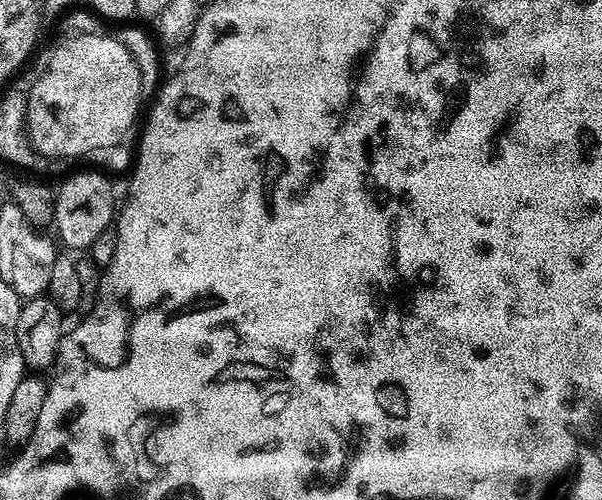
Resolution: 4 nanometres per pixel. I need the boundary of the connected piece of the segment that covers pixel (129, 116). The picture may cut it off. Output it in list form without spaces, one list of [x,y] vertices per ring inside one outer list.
[[[112,34],[109,39],[84,38],[68,43],[59,48],[53,48],[50,51],[50,60],[46,63],[46,72],[35,81],[31,87],[28,87],[27,94],[27,119],[26,131],[29,134],[30,144],[36,152],[46,156],[50,161],[55,159],[64,159],[64,161],[74,161],[74,153],[80,151],[89,151],[90,148],[102,146],[103,149],[115,144],[118,136],[131,134],[130,126],[134,123],[134,118],[138,115],[138,106],[144,100],[144,94],[141,89],[140,69],[137,68],[136,61],[133,60],[132,53],[128,51]]]

